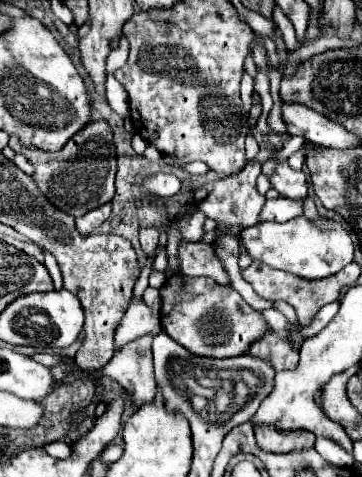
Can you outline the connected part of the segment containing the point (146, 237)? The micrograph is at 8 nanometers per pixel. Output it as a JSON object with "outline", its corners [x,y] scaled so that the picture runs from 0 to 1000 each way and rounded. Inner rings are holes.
{"outline":[[[392,472],[387,476],[387,514],[392,514],[392,522],[398,522],[403,535],[414,535],[420,526],[431,526],[431,518],[436,518],[436,480]]]}

